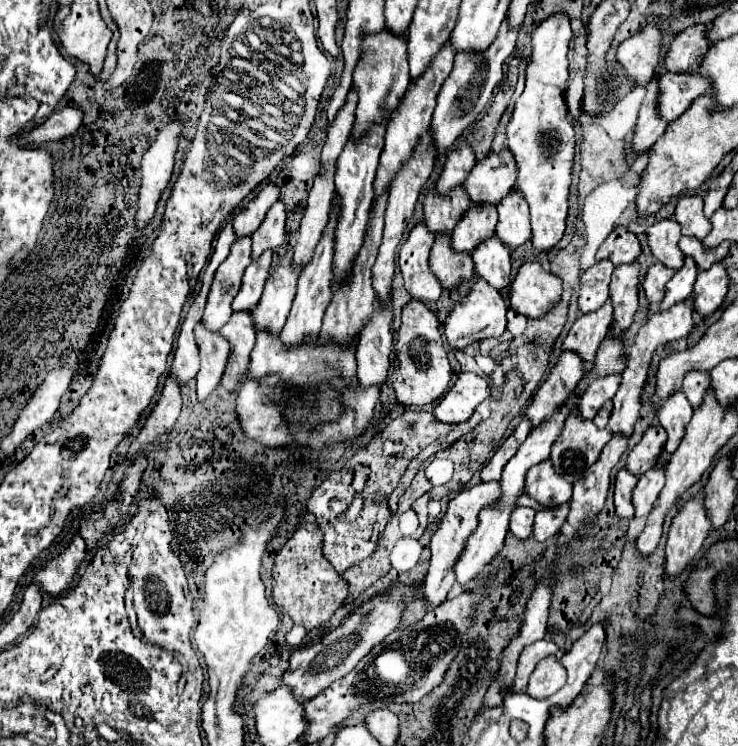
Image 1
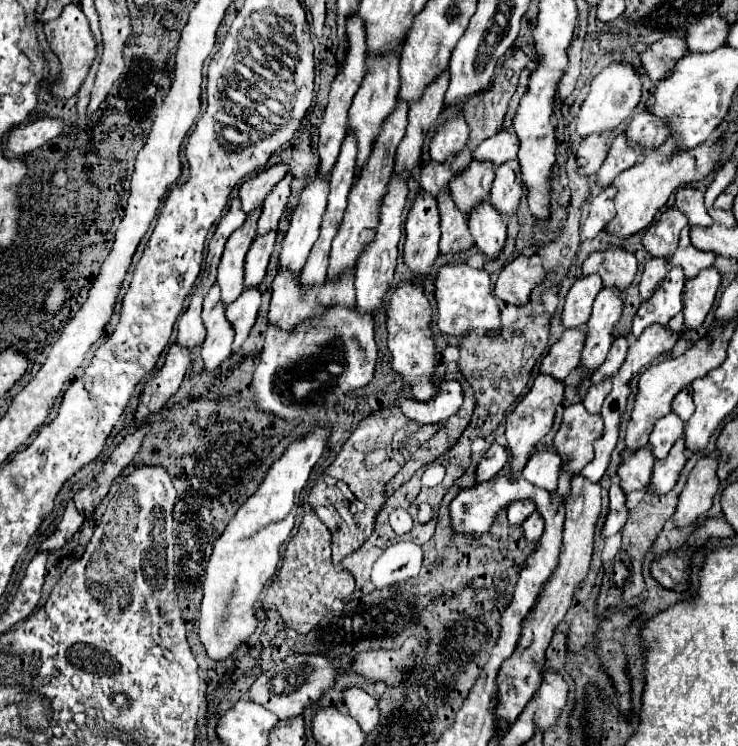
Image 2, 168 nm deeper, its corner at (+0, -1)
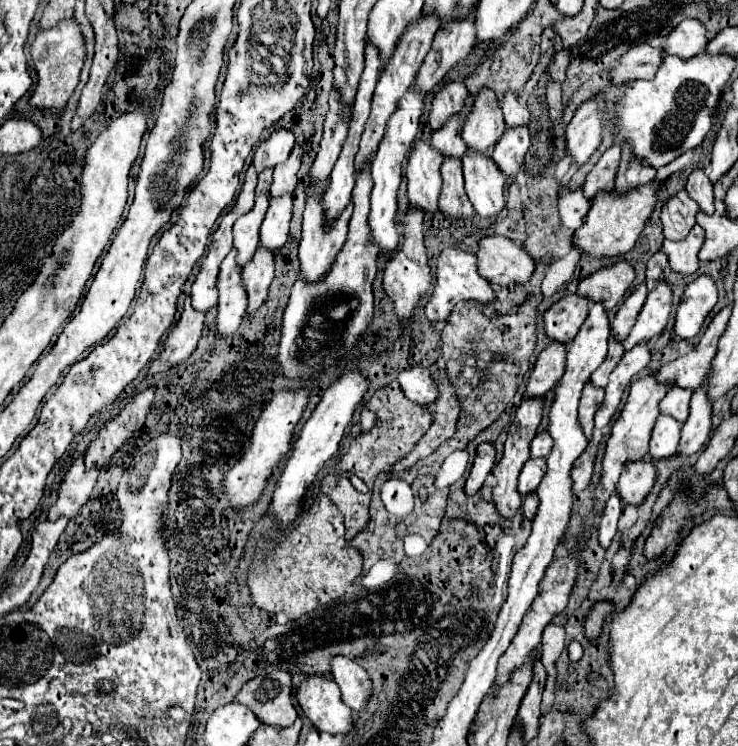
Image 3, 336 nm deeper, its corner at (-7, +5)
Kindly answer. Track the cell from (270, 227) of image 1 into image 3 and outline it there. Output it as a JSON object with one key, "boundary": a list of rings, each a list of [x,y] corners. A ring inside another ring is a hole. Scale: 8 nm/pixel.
{"boundary":[[[294,147],[294,151],[290,153],[290,159],[282,165],[278,165],[274,169],[274,183],[270,187],[272,197],[280,197],[282,193],[292,193],[298,185],[298,169],[300,169],[300,161],[302,161],[302,147]]]}

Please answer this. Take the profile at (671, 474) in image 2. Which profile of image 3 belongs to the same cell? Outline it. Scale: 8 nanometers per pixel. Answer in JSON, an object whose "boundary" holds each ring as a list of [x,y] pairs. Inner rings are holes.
{"boundary":[[[704,383],[694,391],[694,397],[690,401],[690,417],[682,425],[678,455],[690,457],[698,453],[710,435],[710,427],[712,427],[712,405],[708,403],[708,391]]]}

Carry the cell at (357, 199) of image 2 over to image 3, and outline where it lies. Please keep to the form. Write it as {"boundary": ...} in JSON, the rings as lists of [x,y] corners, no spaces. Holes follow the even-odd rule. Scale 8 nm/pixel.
{"boundary":[[[422,15],[418,23],[410,25],[410,29],[404,33],[402,41],[398,43],[390,63],[384,67],[380,79],[378,79],[378,85],[376,85],[376,91],[374,91],[374,97],[372,97],[372,113],[366,121],[366,129],[362,133],[362,141],[360,141],[360,151],[356,155],[356,175],[358,175],[358,169],[362,169],[362,165],[366,165],[366,161],[372,161],[374,159],[374,153],[378,149],[378,141],[382,141],[384,133],[386,133],[386,125],[388,125],[388,119],[390,115],[394,113],[394,109],[398,107],[398,101],[402,95],[406,95],[418,75],[418,69],[426,57],[426,53],[430,51],[430,45],[434,41],[434,33],[438,31],[438,19],[436,17],[426,17]]]}

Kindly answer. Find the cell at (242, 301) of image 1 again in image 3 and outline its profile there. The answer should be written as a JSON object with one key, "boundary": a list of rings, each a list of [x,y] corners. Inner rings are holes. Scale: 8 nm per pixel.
{"boundary":[[[292,195],[272,197],[266,219],[260,227],[260,247],[278,251],[288,239],[288,223],[292,219]]]}

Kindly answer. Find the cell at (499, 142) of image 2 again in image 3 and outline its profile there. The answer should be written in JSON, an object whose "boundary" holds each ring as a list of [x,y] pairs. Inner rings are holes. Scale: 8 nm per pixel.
{"boundary":[[[506,93],[502,97],[502,111],[504,111],[504,123],[508,129],[514,129],[518,125],[528,125],[530,113],[526,105],[512,93]]]}

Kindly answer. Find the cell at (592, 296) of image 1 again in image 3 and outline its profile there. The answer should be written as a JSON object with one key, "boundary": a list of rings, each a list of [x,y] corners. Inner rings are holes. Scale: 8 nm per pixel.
{"boundary":[[[578,293],[562,297],[544,313],[544,327],[548,337],[570,345],[578,329],[586,321],[586,313],[590,311],[590,301],[578,297]]]}

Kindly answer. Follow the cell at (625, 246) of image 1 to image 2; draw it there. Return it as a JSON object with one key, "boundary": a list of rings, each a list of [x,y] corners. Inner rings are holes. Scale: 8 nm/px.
{"boundary":[[[609,245],[605,251],[591,253],[591,255],[585,259],[585,263],[583,263],[583,267],[581,267],[581,269],[583,269],[583,277],[593,275],[593,273],[601,275],[601,279],[603,279],[603,287],[605,287],[605,289],[625,291],[625,289],[631,285],[631,281],[635,279],[635,273],[637,273],[637,259],[635,259],[635,255],[633,255],[633,253],[625,251],[623,247]]]}

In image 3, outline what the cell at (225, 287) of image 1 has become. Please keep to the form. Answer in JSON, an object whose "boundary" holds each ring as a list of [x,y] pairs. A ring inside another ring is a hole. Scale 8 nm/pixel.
{"boundary":[[[266,169],[258,175],[258,187],[256,187],[256,203],[250,213],[242,215],[234,223],[234,247],[236,247],[236,261],[240,267],[244,267],[250,257],[254,257],[258,249],[258,231],[264,221],[268,199],[270,199],[270,185],[272,185],[272,171]]]}

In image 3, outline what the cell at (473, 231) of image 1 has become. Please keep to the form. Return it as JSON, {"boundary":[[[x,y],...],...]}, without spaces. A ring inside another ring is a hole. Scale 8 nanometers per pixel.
{"boundary":[[[482,89],[474,99],[474,111],[470,113],[462,131],[466,147],[474,149],[476,153],[490,155],[490,149],[494,149],[494,141],[502,137],[504,129],[506,127],[500,101],[490,89]]]}

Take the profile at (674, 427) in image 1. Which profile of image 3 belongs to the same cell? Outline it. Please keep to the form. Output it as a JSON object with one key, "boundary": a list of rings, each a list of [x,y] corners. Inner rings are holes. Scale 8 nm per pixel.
{"boundary":[[[660,415],[654,431],[652,431],[652,441],[650,441],[650,451],[648,455],[654,459],[666,459],[672,457],[678,449],[678,439],[680,439],[680,427],[682,423]]]}

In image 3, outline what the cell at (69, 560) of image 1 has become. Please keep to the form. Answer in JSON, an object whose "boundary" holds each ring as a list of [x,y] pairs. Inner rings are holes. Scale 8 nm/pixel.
{"boundary":[[[78,457],[72,463],[70,471],[64,477],[64,483],[58,489],[58,501],[50,507],[48,519],[50,521],[54,521],[54,517],[72,519],[78,513],[78,509],[90,499],[92,489],[96,485],[96,477],[98,477],[98,473],[94,473],[94,471],[86,473],[84,459]]]}

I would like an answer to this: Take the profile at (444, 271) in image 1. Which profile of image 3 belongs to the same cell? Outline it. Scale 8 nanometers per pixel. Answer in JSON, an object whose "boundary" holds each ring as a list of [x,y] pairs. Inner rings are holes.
{"boundary":[[[446,157],[442,163],[442,193],[440,193],[440,209],[448,219],[470,219],[474,215],[474,207],[464,191],[462,163],[458,159]]]}

